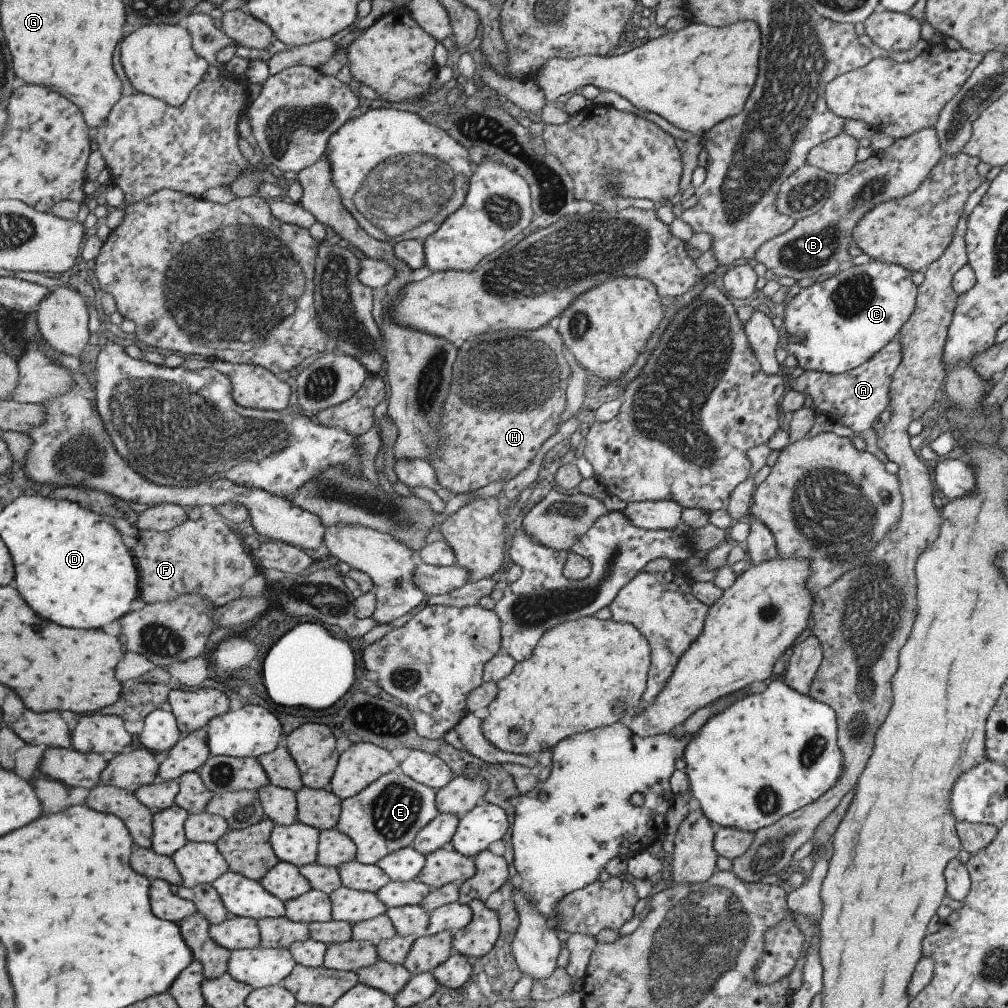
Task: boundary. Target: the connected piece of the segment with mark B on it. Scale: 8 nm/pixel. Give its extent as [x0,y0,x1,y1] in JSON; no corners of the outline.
[754,126,941,282]

